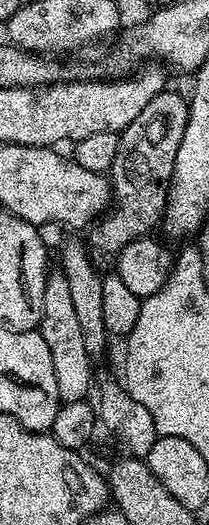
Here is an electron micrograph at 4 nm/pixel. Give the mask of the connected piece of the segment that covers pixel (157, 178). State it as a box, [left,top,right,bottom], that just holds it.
[90,91,190,257]

